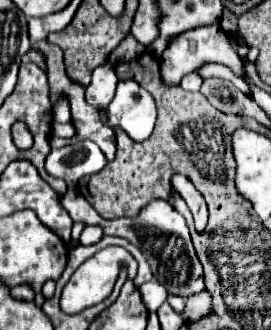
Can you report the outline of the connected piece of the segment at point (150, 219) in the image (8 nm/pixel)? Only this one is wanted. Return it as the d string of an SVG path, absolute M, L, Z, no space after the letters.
M68 189L66 195L62 197L62 207L68 211L68 215L74 221L80 221L84 225L100 225L104 229L104 235L118 235L134 243L138 249L148 259L148 265L152 267L154 279L160 281L170 295L180 295L180 297L190 297L194 293L200 293L206 289L204 277L202 277L202 263L196 257L196 251L190 241L190 233L186 227L184 217L172 209L170 203L166 201L152 201L148 207L140 211L138 217L122 217L122 219L102 219L96 209L74 189Z

